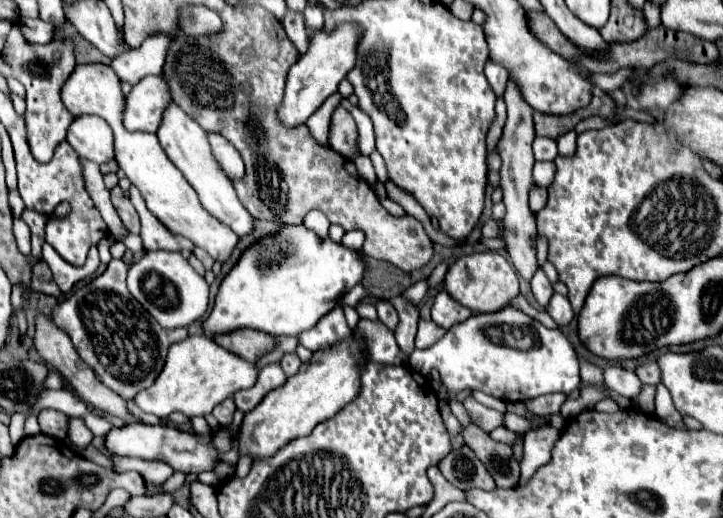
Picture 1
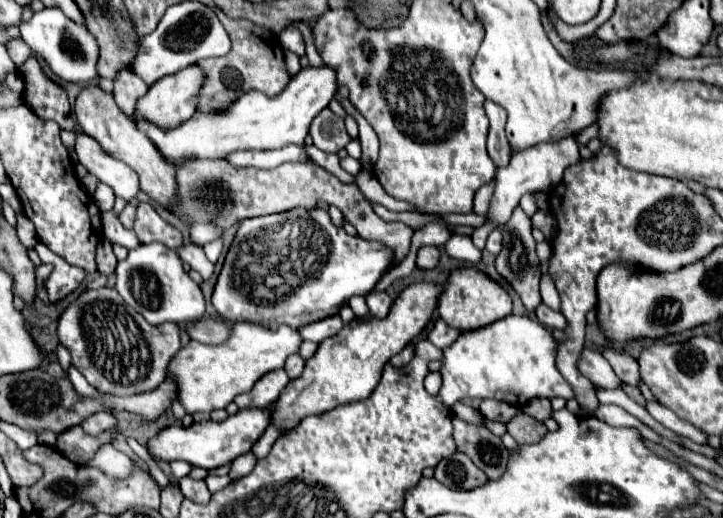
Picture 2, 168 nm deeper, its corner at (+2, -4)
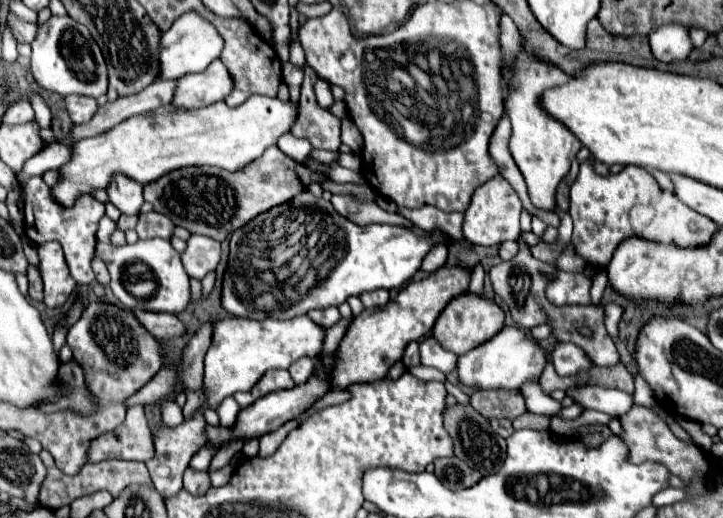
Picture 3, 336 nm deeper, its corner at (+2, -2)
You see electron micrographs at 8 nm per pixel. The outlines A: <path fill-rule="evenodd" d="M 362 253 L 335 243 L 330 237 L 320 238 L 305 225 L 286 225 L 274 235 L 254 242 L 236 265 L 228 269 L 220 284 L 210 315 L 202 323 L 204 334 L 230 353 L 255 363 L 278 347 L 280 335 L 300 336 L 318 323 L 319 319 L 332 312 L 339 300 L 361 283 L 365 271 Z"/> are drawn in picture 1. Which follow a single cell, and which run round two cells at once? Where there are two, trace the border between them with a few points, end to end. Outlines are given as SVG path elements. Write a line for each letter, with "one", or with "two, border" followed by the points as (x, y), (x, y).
A: two, border (276, 337), (259, 329), (244, 327), (233, 329), (226, 333), (218, 333), (213, 339)

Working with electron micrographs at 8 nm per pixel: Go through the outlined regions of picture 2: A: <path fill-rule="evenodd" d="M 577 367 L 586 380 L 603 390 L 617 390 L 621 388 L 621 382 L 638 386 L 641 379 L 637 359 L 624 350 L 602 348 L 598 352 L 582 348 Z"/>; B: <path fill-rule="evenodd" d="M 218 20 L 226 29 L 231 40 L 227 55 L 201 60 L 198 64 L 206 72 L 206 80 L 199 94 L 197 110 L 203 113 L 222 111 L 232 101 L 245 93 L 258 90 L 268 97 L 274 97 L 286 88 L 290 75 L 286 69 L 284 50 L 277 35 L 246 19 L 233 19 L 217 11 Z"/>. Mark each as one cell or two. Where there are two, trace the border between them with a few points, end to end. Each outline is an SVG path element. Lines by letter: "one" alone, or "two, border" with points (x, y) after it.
A: two, border (601, 352), (600, 354), (621, 381)
B: one

